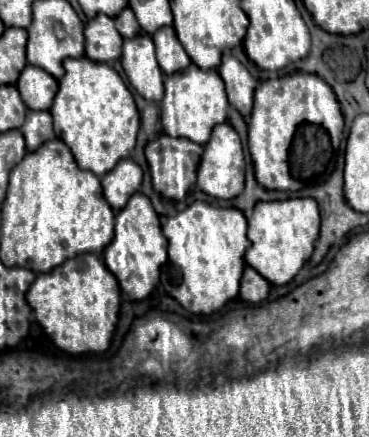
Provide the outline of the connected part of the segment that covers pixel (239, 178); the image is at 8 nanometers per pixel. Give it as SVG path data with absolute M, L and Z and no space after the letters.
M228 122L216 126L216 130L212 130L212 138L204 146L202 162L200 162L200 168L198 168L198 188L204 194L208 194L212 198L220 198L220 200L232 200L244 188L242 142L240 142L240 136L236 134L236 130Z

